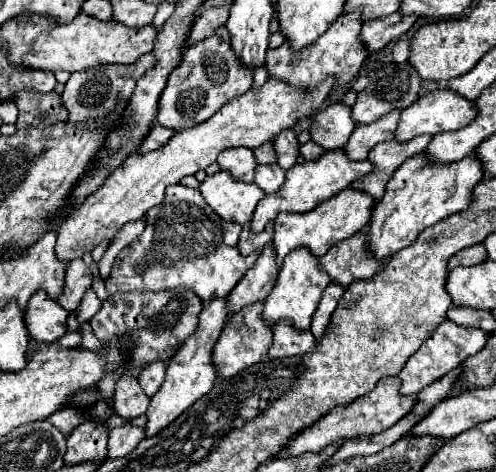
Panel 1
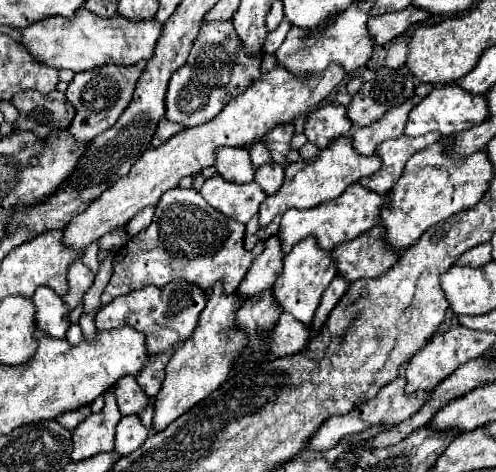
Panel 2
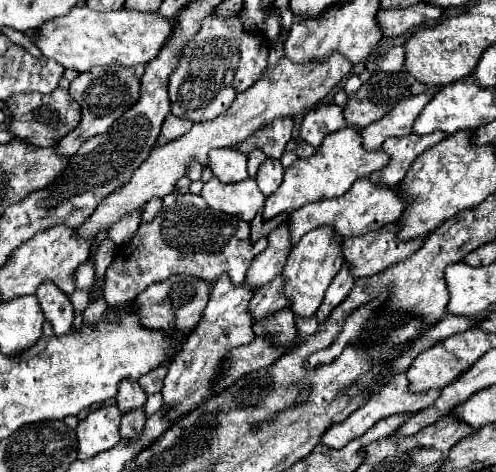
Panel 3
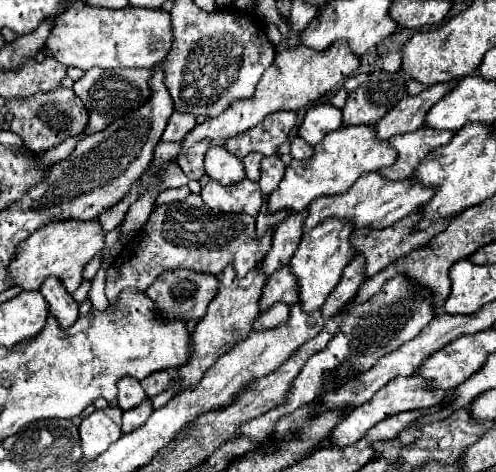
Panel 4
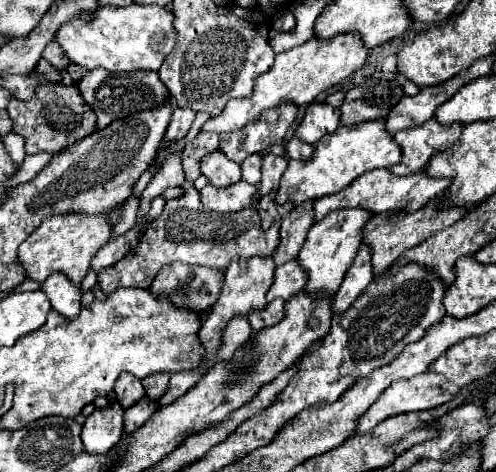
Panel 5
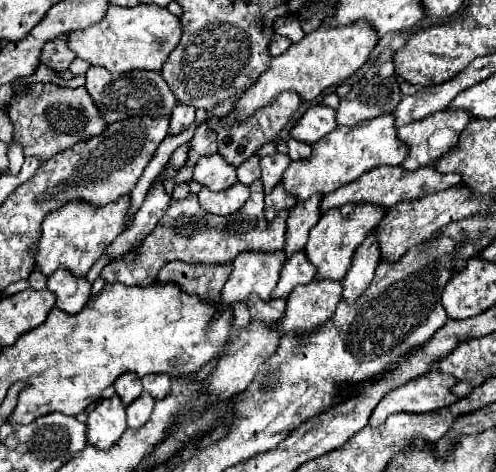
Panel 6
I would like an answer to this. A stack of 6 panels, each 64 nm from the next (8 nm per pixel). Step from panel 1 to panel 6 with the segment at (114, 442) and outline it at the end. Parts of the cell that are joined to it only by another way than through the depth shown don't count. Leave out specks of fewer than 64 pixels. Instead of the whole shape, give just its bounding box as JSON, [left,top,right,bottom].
[128,392,154,428]

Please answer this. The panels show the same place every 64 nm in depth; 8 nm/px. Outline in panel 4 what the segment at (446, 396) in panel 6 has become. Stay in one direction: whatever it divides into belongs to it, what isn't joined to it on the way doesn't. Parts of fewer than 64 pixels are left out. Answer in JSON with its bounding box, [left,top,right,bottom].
[330,376,446,446]

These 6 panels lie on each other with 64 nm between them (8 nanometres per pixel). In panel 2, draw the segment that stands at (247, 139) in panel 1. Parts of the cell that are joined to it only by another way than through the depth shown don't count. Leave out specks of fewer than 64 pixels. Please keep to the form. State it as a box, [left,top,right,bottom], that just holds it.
[64,64,346,252]

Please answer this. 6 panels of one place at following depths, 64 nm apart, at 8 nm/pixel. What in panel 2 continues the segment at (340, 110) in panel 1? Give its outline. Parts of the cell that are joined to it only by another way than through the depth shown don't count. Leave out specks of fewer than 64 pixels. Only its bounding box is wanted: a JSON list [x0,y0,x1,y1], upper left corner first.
[304,104,352,150]

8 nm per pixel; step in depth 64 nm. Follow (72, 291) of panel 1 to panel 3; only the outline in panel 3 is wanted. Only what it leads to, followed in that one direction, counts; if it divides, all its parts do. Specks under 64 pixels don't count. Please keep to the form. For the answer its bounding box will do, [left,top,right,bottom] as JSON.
[76,262,94,290]

